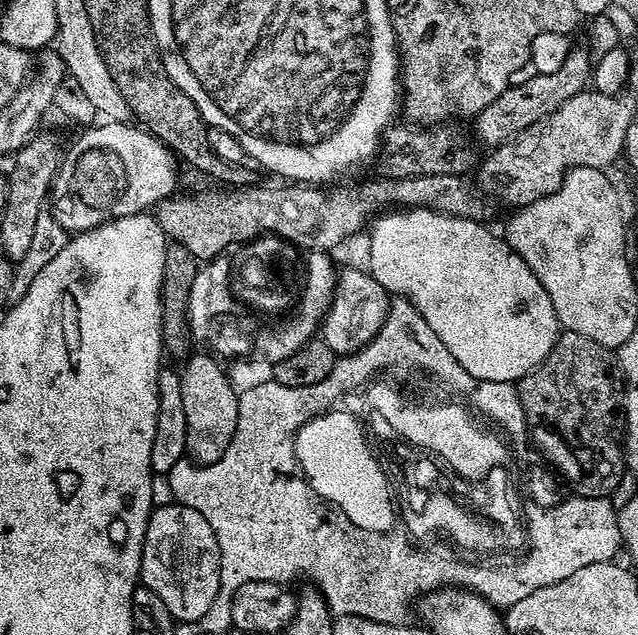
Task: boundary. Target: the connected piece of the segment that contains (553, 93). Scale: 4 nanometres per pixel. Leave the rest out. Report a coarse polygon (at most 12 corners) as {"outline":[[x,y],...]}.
{"outline":[[571,48],[473,118],[479,146],[503,145],[592,81],[591,50]]}

